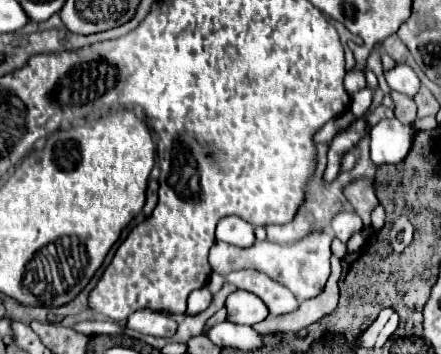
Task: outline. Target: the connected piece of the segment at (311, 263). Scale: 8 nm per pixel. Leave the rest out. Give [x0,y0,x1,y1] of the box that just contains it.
[209,231,331,301]

